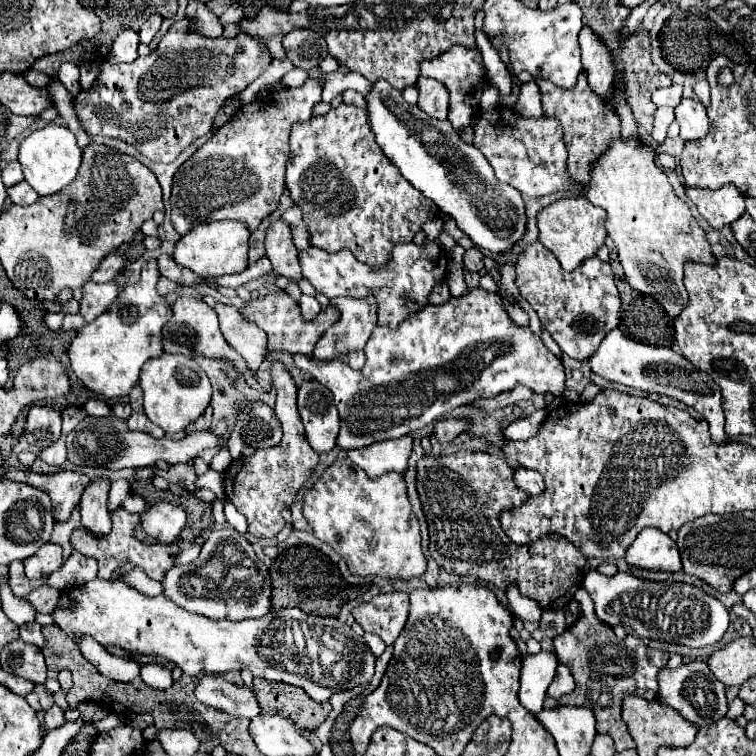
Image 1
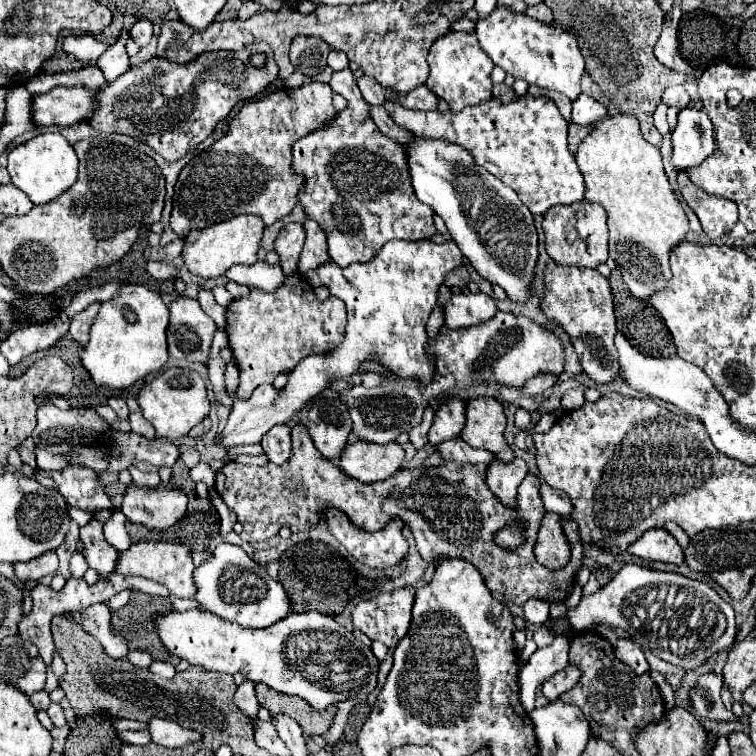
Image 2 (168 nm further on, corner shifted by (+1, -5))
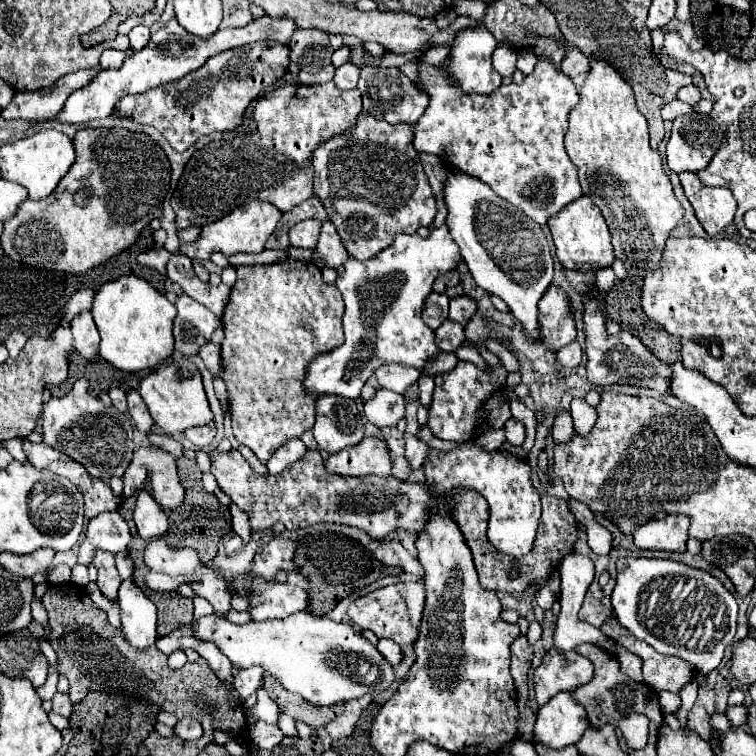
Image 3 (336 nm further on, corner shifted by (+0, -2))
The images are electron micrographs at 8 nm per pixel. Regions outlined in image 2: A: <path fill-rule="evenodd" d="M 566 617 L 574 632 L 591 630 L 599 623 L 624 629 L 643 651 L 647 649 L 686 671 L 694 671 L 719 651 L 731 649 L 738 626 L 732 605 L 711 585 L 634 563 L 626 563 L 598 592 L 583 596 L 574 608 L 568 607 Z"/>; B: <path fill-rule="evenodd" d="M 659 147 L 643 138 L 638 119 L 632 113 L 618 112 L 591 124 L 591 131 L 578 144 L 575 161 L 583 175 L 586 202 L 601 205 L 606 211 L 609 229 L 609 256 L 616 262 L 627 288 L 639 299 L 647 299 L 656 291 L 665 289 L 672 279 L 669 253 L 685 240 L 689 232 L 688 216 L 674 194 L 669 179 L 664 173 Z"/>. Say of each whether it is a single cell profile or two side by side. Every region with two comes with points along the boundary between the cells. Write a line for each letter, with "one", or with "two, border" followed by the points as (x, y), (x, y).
A: one
B: one

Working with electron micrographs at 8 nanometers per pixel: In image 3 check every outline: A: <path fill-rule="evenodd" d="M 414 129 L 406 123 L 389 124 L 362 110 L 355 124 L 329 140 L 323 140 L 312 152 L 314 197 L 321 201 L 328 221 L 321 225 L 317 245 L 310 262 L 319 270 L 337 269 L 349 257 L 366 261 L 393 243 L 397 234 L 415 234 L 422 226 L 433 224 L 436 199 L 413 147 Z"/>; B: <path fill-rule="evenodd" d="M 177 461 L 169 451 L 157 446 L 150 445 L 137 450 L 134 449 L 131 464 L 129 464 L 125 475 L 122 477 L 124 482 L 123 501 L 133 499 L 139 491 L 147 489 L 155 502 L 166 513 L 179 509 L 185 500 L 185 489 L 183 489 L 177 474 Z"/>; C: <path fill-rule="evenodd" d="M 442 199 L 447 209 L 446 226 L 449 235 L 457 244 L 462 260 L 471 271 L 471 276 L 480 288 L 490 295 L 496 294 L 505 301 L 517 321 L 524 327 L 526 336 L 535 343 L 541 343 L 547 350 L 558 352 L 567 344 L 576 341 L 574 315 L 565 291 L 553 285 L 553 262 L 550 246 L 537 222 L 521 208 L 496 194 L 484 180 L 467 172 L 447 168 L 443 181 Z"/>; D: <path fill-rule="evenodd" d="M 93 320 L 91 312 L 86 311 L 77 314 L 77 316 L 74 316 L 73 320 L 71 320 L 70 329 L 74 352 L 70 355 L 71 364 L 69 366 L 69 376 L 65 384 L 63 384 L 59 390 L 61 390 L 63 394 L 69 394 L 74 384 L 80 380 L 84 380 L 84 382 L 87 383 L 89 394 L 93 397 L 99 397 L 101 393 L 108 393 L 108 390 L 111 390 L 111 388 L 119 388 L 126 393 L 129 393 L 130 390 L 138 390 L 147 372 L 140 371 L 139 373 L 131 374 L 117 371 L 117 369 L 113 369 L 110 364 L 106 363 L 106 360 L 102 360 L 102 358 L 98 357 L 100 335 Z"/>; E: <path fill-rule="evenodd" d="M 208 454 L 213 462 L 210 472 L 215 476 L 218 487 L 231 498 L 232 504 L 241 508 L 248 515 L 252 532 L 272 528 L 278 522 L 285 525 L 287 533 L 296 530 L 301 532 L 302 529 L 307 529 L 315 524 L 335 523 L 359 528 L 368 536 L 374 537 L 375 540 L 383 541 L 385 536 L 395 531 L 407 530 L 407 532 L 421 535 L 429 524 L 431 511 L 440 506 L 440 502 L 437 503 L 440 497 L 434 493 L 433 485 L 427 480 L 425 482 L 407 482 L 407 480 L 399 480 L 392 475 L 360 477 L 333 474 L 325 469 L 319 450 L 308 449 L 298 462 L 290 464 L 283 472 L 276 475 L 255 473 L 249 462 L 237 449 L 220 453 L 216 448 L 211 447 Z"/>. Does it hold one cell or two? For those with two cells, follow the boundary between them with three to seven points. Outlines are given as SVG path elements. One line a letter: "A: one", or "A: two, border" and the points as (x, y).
A: two, border (328, 221), (333, 225), (344, 250), (350, 256)
B: one
C: two, border (552, 283), (537, 303), (537, 334), (540, 342)
D: two, border (74, 352), (78, 352), (88, 360), (92, 360), (96, 355)
E: one

